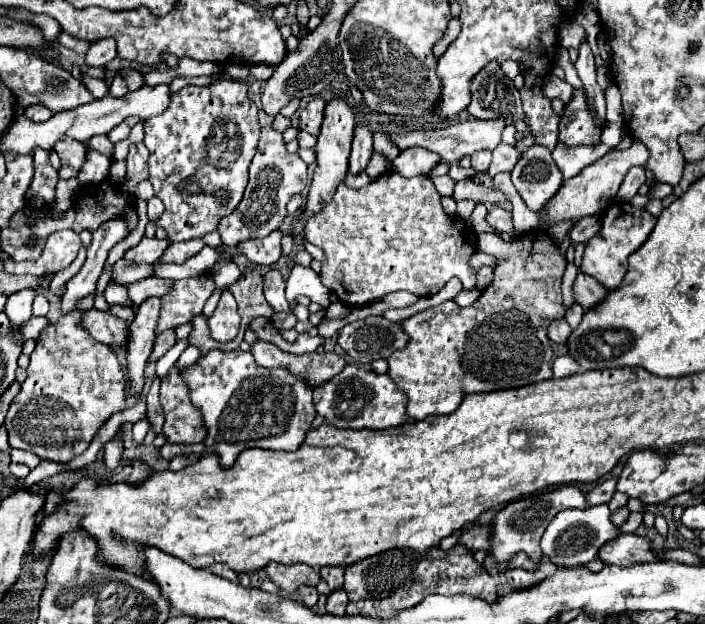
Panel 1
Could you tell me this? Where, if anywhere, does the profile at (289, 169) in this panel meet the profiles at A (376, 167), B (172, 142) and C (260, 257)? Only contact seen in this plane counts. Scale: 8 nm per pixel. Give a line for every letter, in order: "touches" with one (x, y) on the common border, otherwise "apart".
A: apart
B: touches (247, 180)
C: touches (257, 238)

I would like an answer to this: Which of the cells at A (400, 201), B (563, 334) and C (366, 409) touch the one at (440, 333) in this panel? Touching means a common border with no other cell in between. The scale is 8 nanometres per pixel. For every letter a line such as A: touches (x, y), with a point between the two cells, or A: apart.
A: touches (476, 243)
B: touches (548, 327)
C: touches (404, 392)

